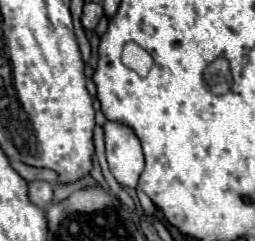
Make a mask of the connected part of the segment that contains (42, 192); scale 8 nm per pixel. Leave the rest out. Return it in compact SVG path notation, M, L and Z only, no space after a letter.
M29 182L29 194L31 194L31 202L35 202L35 206L47 208L51 204L53 186L49 182Z

